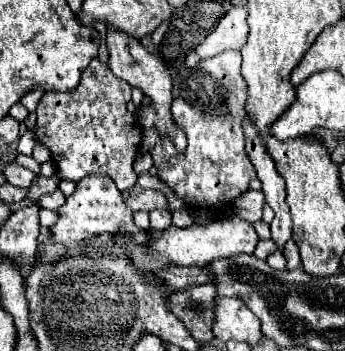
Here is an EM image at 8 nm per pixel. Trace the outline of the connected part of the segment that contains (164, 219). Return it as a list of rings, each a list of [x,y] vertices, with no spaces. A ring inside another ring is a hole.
[[[152,210],[150,212],[150,228],[166,230],[172,224],[172,214],[168,210]]]

